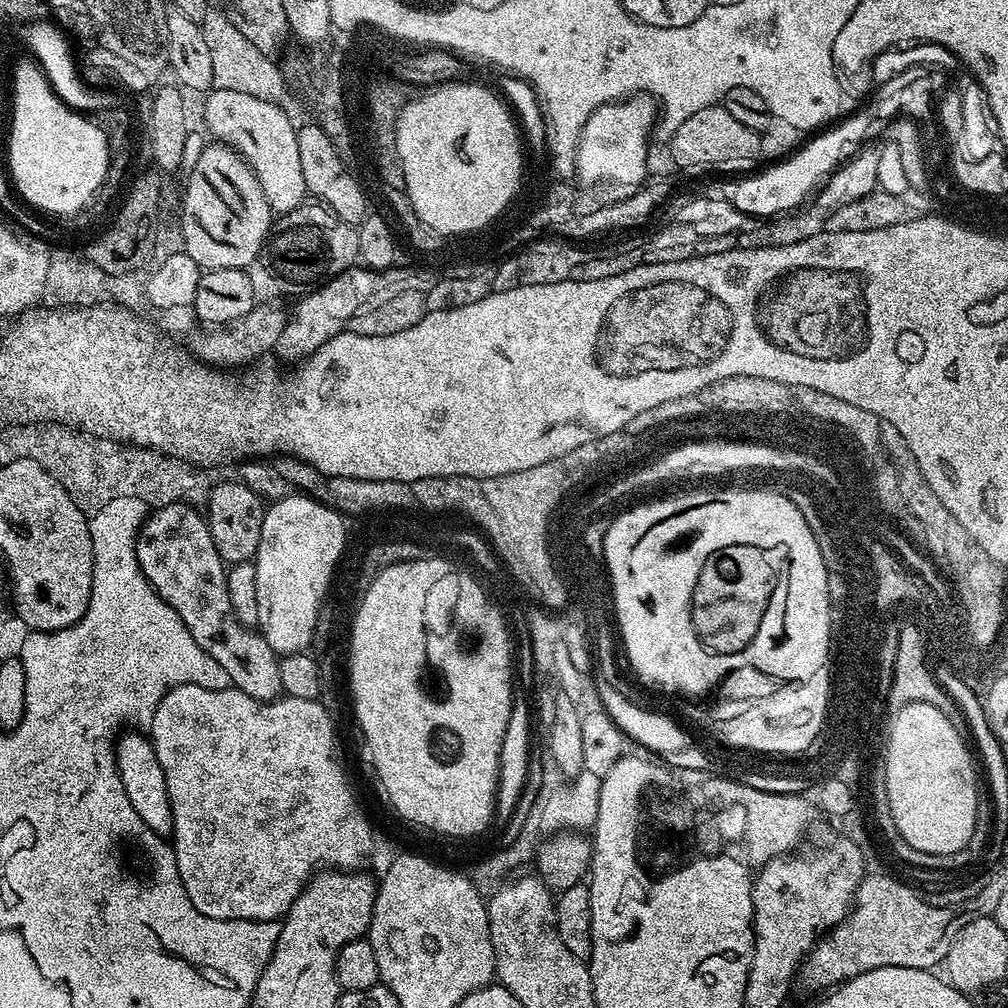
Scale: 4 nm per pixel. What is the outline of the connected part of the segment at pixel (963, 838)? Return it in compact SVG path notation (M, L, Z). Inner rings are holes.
M914 702L895 709L892 729L886 734L890 748L888 771L885 772L883 791L887 793L890 814L898 834L926 854L954 854L966 848L974 834L978 802L976 802L976 768L972 756L964 745L961 729L955 728L942 710L929 704Z

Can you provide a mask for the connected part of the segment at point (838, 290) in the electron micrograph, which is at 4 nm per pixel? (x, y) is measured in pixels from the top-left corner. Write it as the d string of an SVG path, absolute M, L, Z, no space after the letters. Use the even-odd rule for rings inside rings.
M796 264L796 268L784 268L780 276L772 276L772 280L768 280L768 284L764 284L764 288L752 296L752 328L756 328L756 332L764 336L764 344L772 344L776 352L788 352L788 356L800 356L800 360L820 360L820 364L840 364L840 360L852 360L852 356L860 356L860 352L872 344L872 304L868 304L868 276L864 276L864 272L856 272L856 268L824 268L824 264Z

